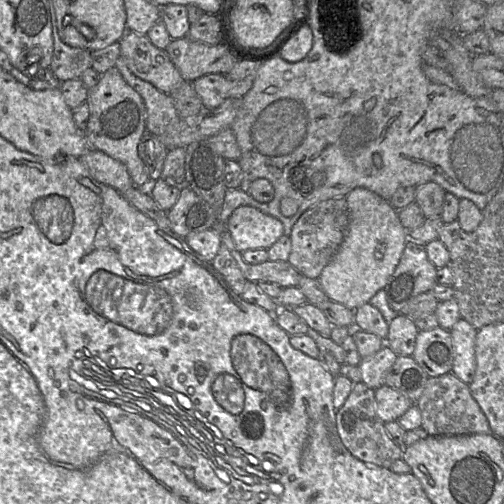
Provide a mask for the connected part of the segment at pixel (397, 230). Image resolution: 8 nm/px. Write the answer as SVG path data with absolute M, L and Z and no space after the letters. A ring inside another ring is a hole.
M366 188L353 189L346 195L346 201L349 229L339 250L322 270L319 282L331 301L355 311L386 286L404 251L408 231L399 219L398 210Z

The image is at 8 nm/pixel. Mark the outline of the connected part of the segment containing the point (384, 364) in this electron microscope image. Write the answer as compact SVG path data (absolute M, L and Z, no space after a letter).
M383 345L375 354L362 358L359 363L362 382L373 389L384 385L385 377L397 356L388 345Z

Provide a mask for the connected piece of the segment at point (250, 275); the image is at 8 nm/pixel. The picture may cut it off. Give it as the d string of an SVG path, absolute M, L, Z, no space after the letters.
M222 230L222 243L230 249L234 260L248 282L265 281L286 288L298 286L303 276L288 261L267 260L260 264L246 263L242 252L236 250L232 238L225 230Z

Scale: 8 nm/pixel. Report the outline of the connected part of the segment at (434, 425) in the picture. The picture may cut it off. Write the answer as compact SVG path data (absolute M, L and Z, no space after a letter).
M452 372L428 377L426 386L415 402L421 413L421 428L430 436L453 436L491 433L489 422L472 397L469 385Z

